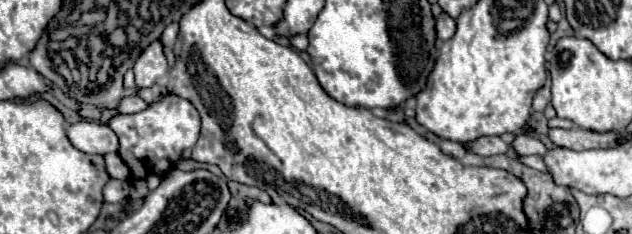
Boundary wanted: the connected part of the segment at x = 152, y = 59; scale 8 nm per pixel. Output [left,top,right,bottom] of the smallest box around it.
[134,40,168,88]

